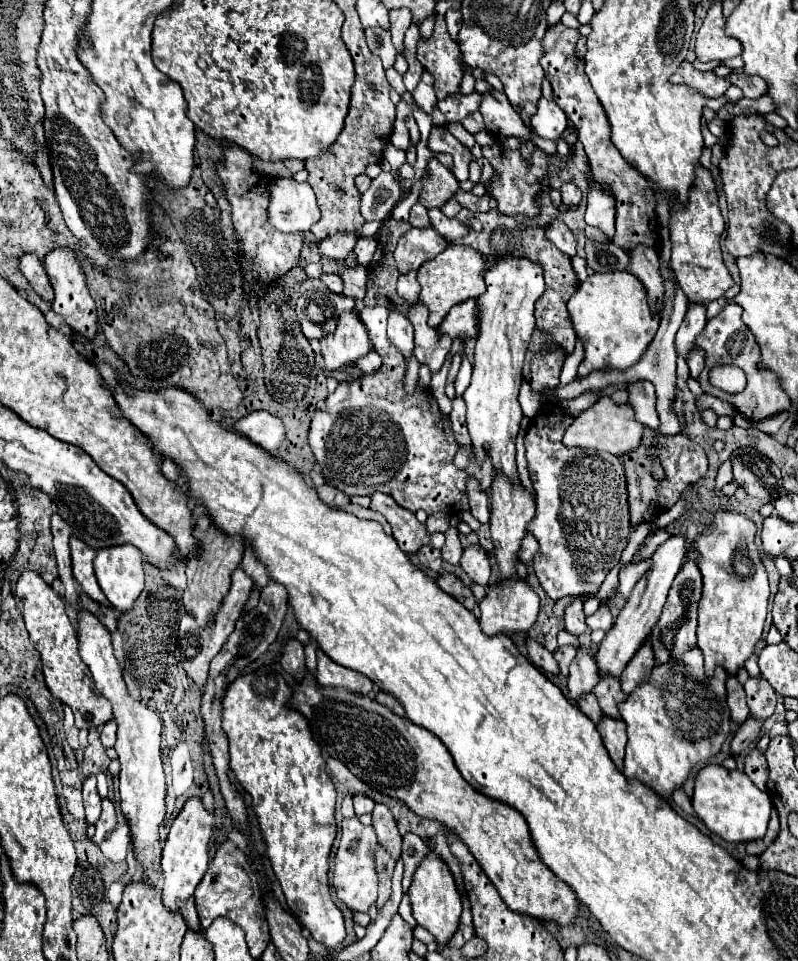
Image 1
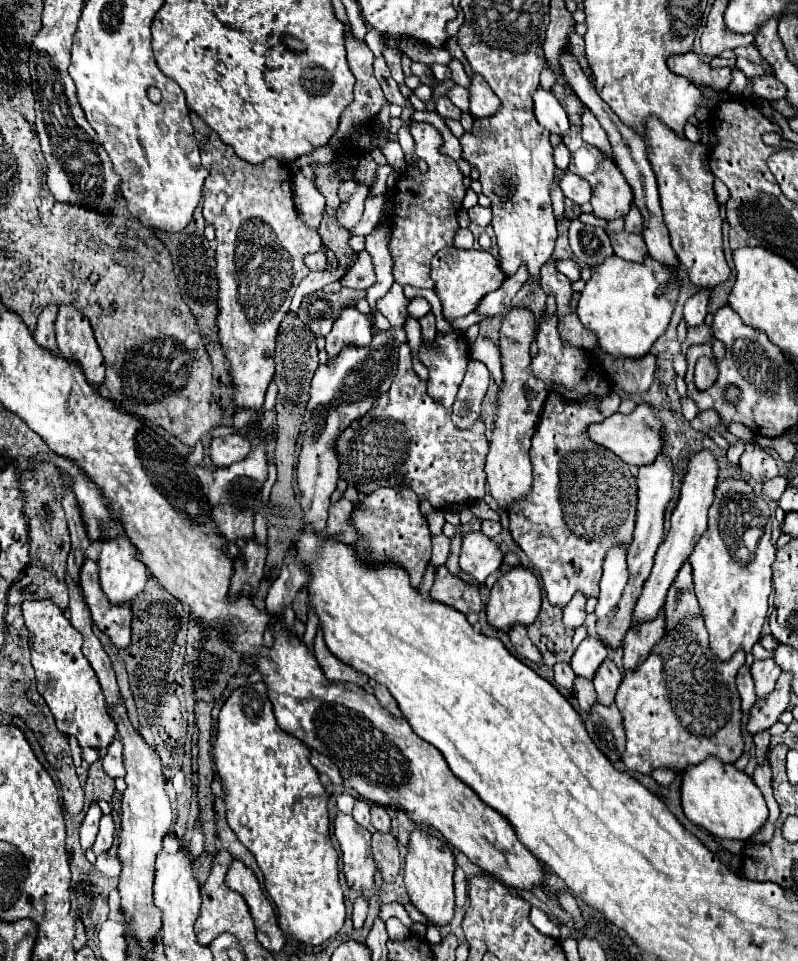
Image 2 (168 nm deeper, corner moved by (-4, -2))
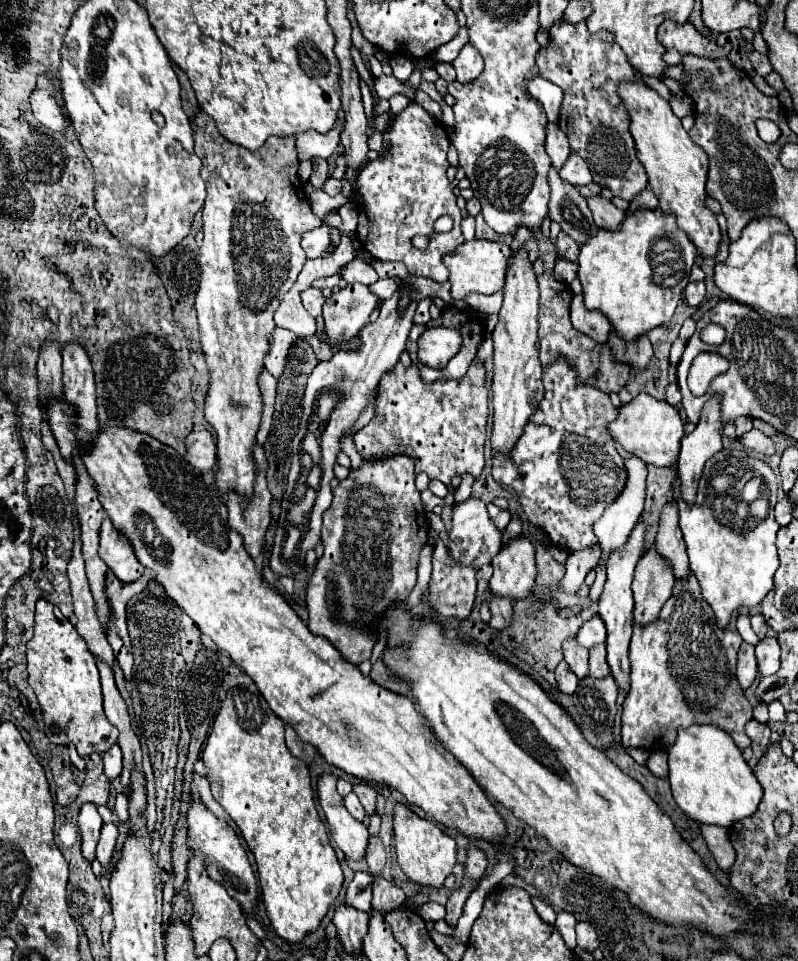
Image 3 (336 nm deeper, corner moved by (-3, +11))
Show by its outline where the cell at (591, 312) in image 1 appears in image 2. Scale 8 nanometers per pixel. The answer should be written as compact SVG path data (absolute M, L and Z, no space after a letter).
M612 255L612 259L604 259L604 263L592 267L592 277L580 293L576 313L582 325L596 333L606 353L638 359L664 335L680 291L682 281L678 271L652 261L650 255L642 263L628 263Z

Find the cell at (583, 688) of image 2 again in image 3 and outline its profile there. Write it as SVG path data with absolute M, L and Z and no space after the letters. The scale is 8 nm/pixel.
M571 638L571 640L567 640L565 642L565 660L567 660L567 664L569 664L569 668L575 672L575 676L579 678L579 680L583 680L587 674L589 674L589 664L587 664L587 658L589 658L589 654L587 654L587 650L583 650L577 642L575 642L575 638Z

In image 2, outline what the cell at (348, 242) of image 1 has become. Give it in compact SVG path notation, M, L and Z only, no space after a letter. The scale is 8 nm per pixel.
M358 181L358 189L352 193L352 197L338 207L338 211L336 211L338 221L340 221L346 229L354 227L354 225L360 221L362 211L364 211L364 199L366 199L366 197L368 197L368 187Z

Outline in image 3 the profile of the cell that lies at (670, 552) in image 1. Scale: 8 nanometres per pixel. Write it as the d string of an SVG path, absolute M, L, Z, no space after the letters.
M715 398L703 408L701 420L695 430L681 440L677 482L679 496L687 504L693 504L697 498L697 484L701 480L705 462L721 450L721 428L723 424L719 416L719 400Z

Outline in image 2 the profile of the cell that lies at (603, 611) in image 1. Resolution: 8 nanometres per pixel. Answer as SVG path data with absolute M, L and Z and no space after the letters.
M620 543L612 545L604 557L602 565L604 573L600 579L600 595L596 605L596 617L604 619L622 597L622 591L628 581L628 567L626 567L626 553Z

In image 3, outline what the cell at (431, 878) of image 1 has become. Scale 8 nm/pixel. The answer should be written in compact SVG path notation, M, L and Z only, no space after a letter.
M397 804L395 806L395 852L397 852L397 862L405 876L421 886L431 886L431 888L443 888L445 878L451 874L455 860L457 860L457 844L455 840L441 830L437 824L419 818L413 814L407 806Z

